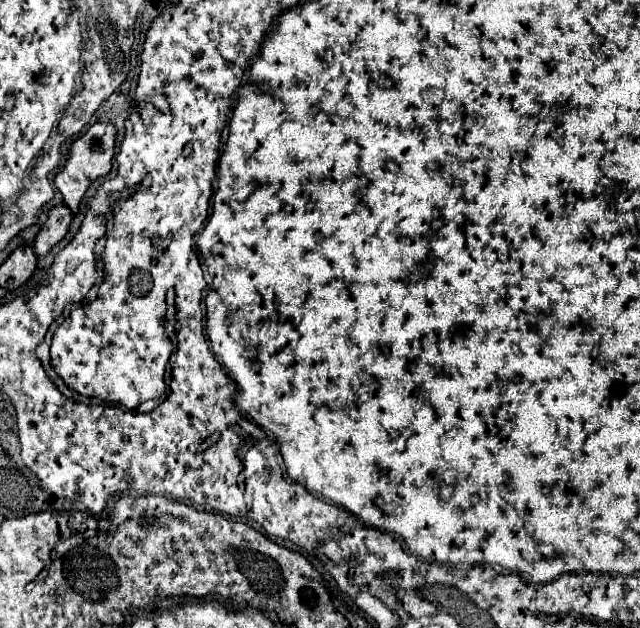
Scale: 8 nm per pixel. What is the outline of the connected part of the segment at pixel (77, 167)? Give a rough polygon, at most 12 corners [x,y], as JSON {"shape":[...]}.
{"shape":[[94,123],[54,177],[78,213],[90,183],[112,169],[116,127]]}

